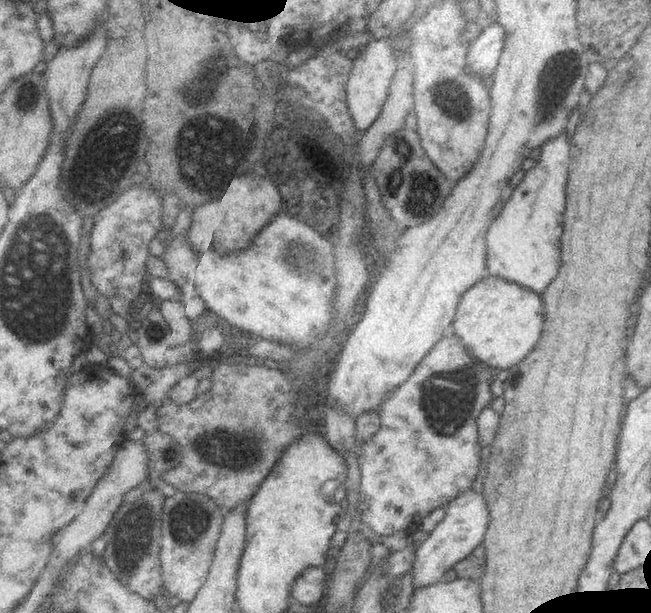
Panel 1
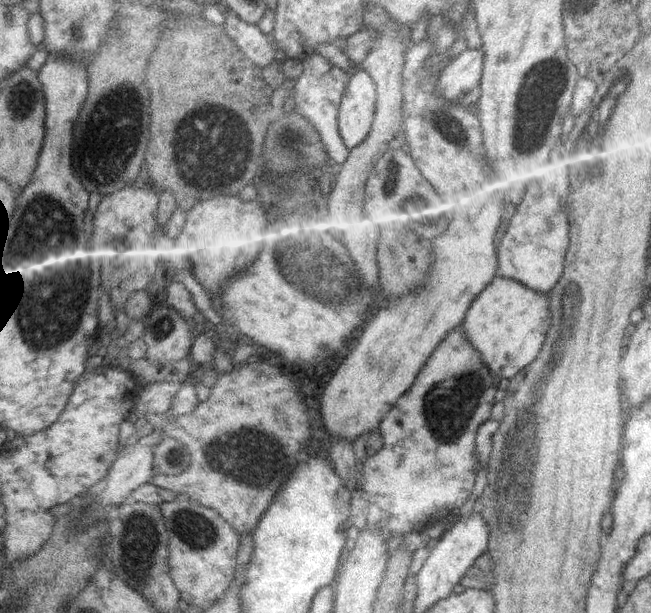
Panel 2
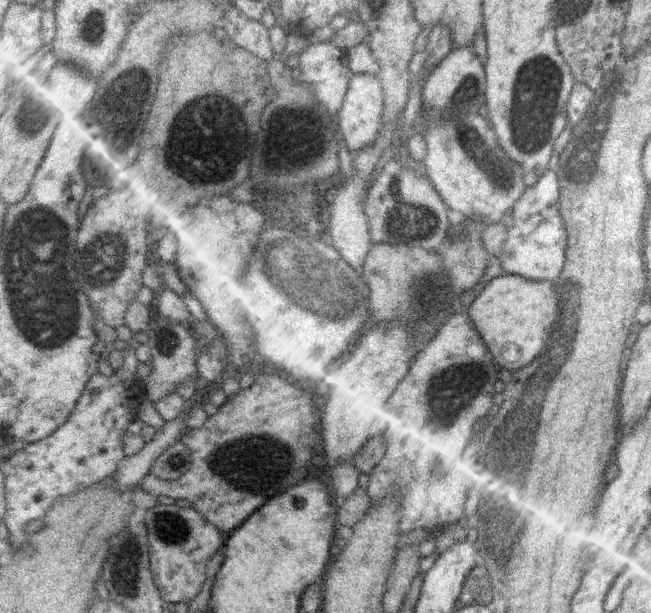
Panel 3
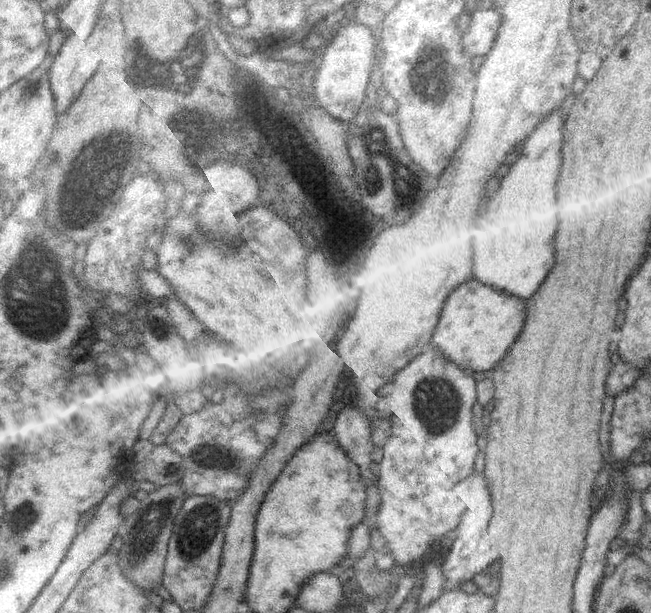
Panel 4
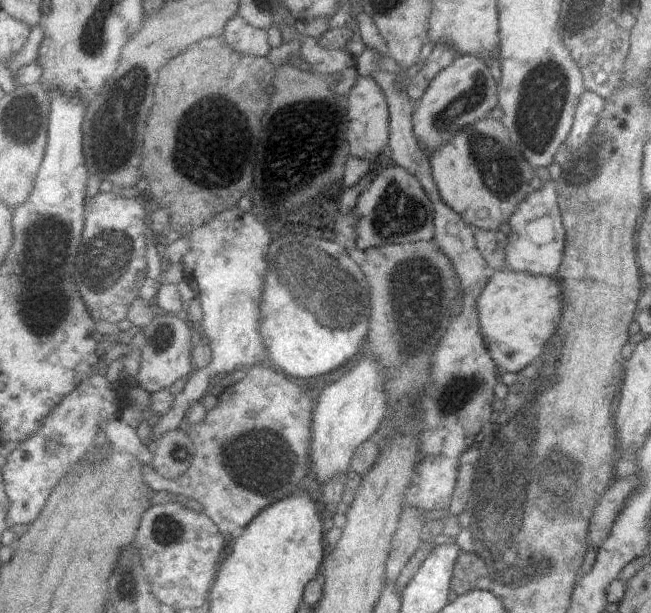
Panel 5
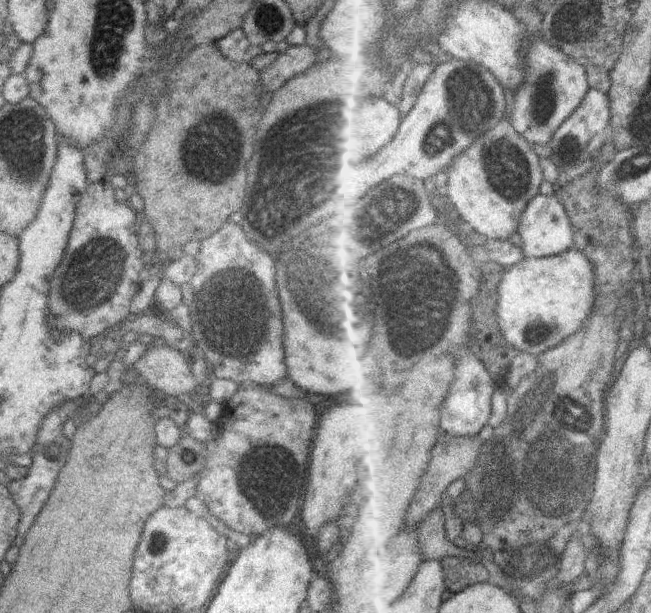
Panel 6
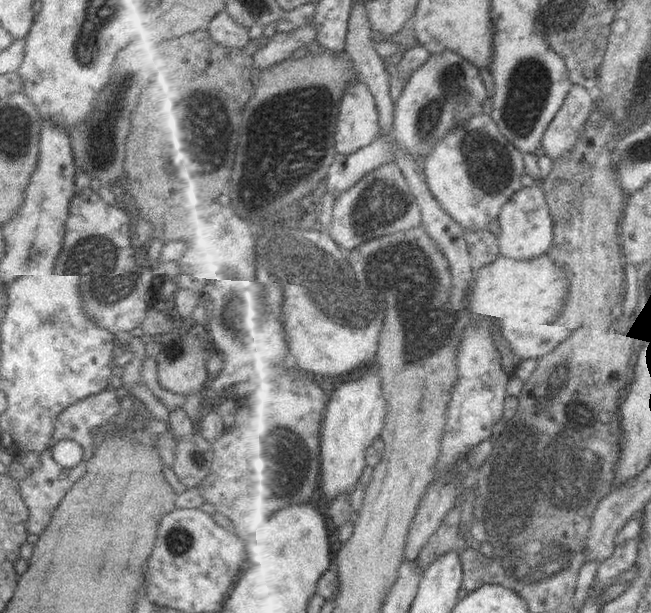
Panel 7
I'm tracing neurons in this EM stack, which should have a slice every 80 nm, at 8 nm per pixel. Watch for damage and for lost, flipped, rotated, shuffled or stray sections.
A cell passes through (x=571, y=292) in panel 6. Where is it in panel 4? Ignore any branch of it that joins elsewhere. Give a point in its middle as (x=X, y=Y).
(x=479, y=327)

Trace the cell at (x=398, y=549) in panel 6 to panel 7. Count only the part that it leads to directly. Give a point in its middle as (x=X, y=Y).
(x=400, y=601)

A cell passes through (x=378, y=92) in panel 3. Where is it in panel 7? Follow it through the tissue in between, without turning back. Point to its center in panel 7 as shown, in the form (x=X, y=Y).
(x=359, y=124)

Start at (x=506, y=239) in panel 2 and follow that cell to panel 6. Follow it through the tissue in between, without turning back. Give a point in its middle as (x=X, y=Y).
(x=547, y=230)

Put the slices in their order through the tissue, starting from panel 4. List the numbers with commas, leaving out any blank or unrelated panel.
4, 1, 2, 3, 5, 7, 6

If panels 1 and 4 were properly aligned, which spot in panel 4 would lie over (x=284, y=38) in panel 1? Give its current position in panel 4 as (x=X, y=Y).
(x=258, y=40)

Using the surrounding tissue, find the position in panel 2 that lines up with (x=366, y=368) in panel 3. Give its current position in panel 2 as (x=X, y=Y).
(x=370, y=373)

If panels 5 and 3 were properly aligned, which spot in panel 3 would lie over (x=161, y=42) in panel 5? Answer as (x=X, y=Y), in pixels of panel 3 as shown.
(x=164, y=39)

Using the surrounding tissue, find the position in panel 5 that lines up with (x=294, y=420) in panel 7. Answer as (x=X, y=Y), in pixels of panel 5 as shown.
(x=282, y=426)

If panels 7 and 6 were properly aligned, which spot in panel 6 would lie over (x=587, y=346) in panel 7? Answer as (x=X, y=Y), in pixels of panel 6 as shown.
(x=575, y=346)

